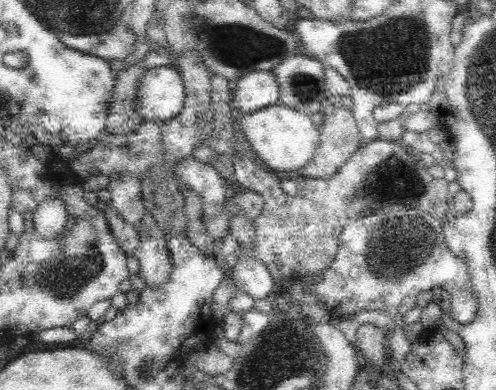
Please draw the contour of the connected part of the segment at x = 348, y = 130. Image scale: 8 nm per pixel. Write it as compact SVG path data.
M326 97L326 101L322 103L322 109L320 109L324 115L324 124L319 126L318 147L316 147L312 159L297 170L296 176L302 175L307 178L320 179L332 177L364 143L351 108L344 105L335 107L328 99L329 97Z

